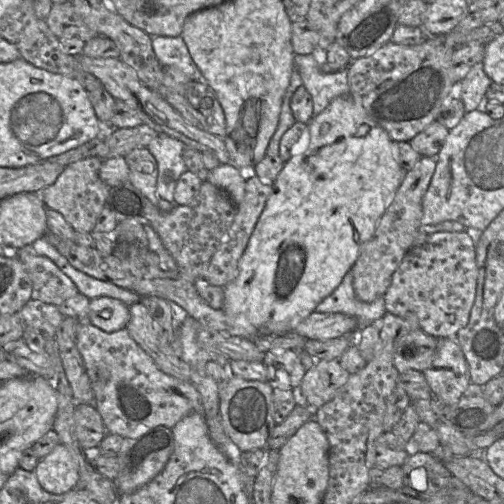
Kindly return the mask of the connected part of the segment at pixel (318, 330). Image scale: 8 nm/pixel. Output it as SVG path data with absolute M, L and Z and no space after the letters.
M313 312L300 323L293 332L308 340L328 340L343 335L351 335L357 328L354 317L342 313Z

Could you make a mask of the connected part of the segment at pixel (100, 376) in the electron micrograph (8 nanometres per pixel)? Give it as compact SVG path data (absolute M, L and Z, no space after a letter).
M88 320L79 321L76 330L76 346L90 378L90 385L95 395L95 407L108 433L123 438L135 438L143 431L157 426L172 429L177 422L190 413L201 414L201 397L195 385L164 373L130 336L126 328L107 333L91 325Z

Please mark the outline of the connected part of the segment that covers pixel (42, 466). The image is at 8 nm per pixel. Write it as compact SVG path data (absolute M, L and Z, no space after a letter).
M61 442L39 460L34 472L41 487L52 494L63 494L74 489L79 480L78 465Z

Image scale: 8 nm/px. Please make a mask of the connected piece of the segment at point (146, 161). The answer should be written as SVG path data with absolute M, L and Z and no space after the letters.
M147 147L132 150L125 156L130 182L154 205L158 206L157 195L158 165Z

